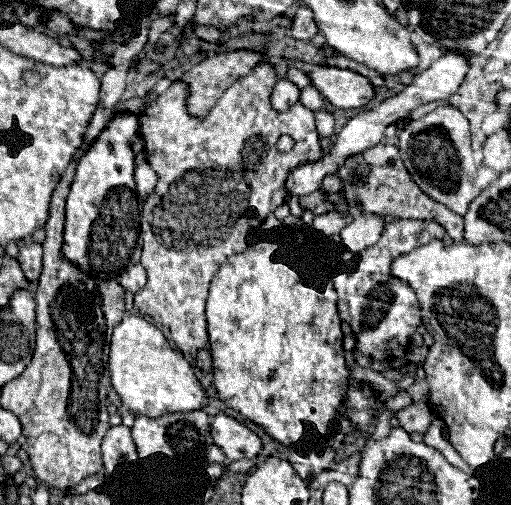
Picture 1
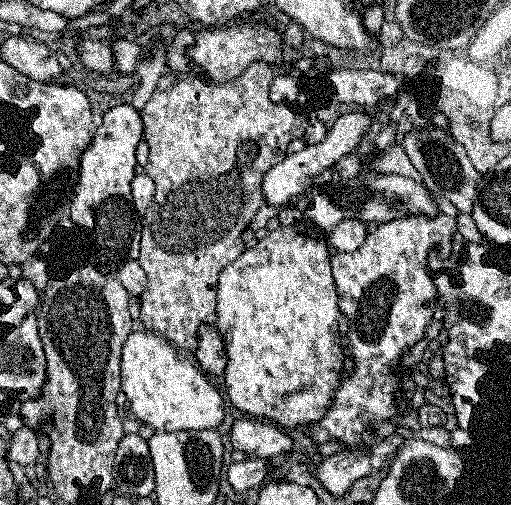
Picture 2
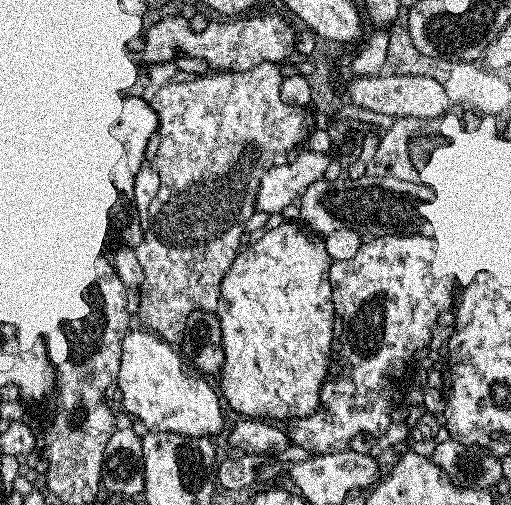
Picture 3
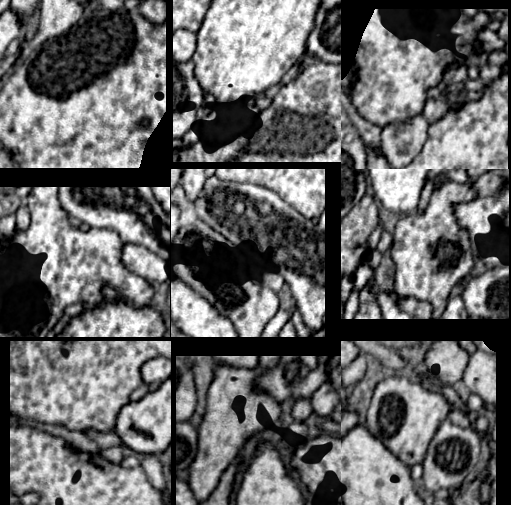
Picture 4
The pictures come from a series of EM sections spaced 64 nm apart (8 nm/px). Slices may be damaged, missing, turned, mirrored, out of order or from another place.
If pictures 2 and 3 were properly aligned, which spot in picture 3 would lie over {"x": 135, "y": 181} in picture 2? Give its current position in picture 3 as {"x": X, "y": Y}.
{"x": 139, "y": 175}

